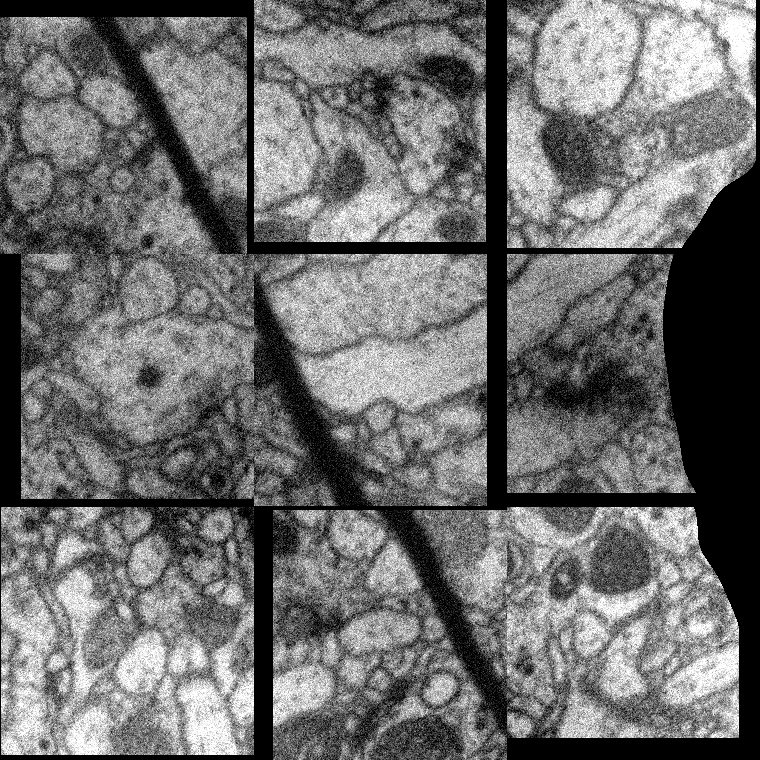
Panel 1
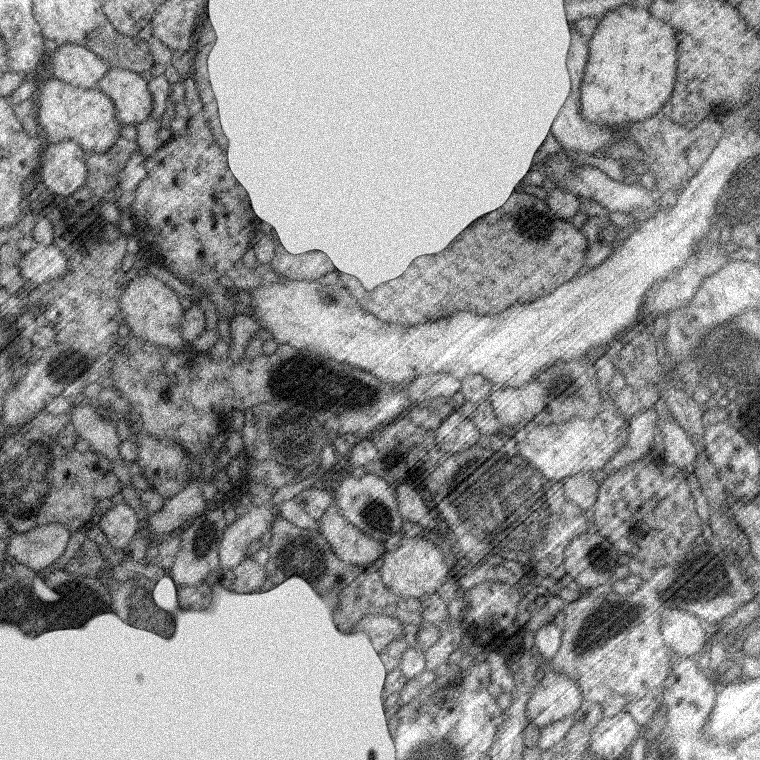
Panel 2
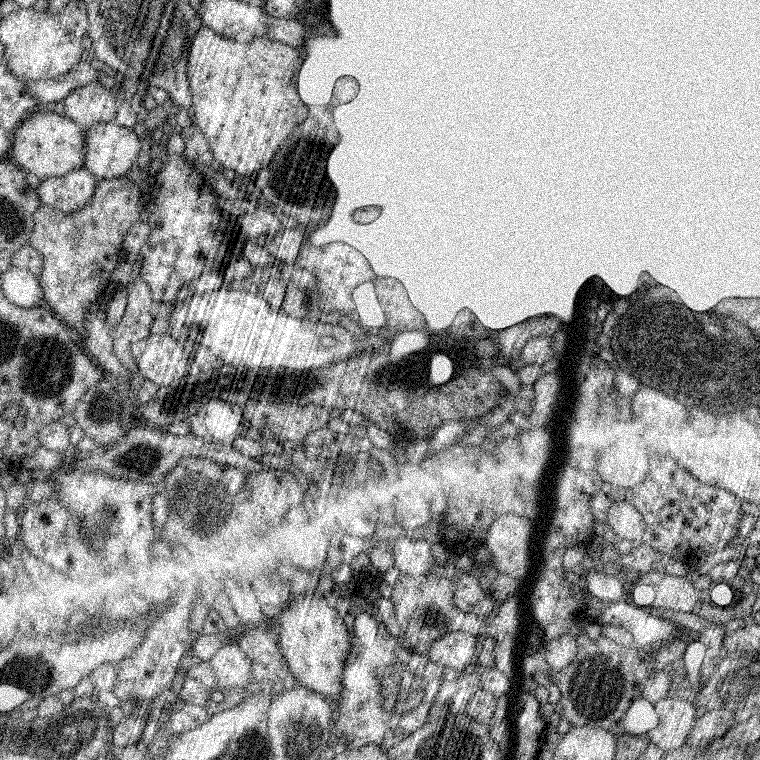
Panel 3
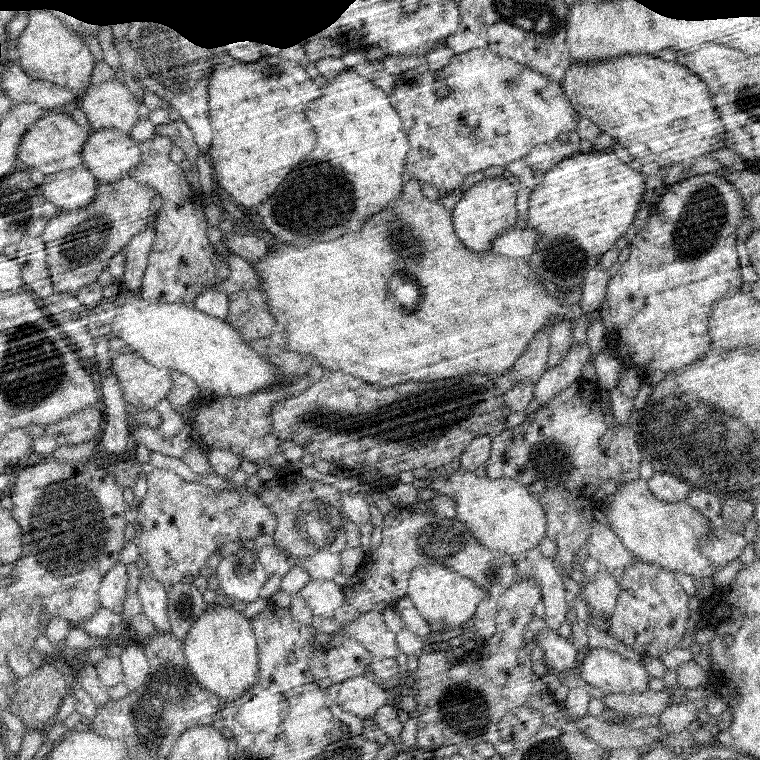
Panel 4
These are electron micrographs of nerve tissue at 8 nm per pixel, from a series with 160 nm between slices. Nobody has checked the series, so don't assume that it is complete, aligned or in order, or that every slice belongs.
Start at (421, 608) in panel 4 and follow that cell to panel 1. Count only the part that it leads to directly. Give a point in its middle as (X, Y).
(404, 565)

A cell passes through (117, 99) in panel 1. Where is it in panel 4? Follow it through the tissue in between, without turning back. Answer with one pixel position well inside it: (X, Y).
(109, 154)

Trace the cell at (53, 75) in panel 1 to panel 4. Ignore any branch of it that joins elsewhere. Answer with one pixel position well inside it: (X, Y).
(108, 106)

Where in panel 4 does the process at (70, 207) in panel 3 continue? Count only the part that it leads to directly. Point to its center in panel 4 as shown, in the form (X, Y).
(70, 190)

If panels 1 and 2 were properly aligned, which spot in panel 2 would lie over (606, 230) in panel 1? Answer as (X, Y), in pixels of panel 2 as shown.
(666, 225)

